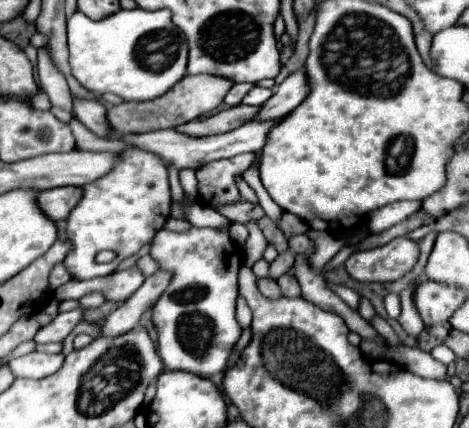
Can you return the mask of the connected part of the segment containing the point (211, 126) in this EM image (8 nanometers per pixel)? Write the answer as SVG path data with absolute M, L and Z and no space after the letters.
M234 106L222 112L216 112L210 118L204 120L192 120L186 122L182 126L176 126L174 130L180 130L182 134L188 136L212 136L212 134L224 134L224 132L232 132L236 128L240 128L240 124L246 124L254 118L258 106Z

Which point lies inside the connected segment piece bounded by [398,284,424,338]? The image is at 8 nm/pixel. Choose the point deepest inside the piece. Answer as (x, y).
(410, 321)

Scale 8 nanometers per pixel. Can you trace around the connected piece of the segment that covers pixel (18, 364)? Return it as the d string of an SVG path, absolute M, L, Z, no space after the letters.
M30 352L20 358L12 358L8 368L16 378L46 378L54 374L64 362L62 354L44 354L44 352Z

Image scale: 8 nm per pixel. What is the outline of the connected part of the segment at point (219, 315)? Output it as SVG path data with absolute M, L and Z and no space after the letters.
M190 228L186 232L168 232L168 230L160 230L156 232L154 240L152 240L152 248L150 248L150 256L160 264L160 270L168 270L172 272L172 280L168 284L168 288L162 292L162 296L156 300L156 304L152 306L152 322L158 330L158 354L162 358L162 362L166 364L168 370L184 370L184 372L192 372L192 374L198 374L198 376L212 376L216 372L224 372L226 370L226 360L232 352L232 346L236 344L236 340L240 338L242 330L234 318L234 310L236 310L236 298L238 298L238 274L240 274L240 268L242 268L242 252L240 248L232 242L230 238L230 230L228 228L222 228L220 232L216 232L214 228Z

